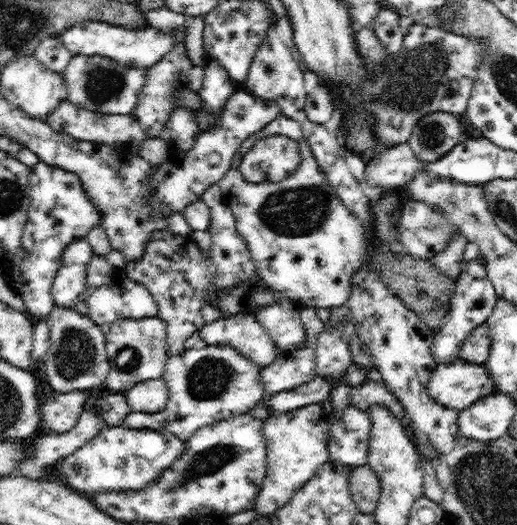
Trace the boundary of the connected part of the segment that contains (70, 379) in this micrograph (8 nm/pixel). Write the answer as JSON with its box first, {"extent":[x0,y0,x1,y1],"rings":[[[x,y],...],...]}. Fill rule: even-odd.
{"extent":[43,306,110,394],"rings":[[[55,306],[47,317],[51,345],[43,358],[43,369],[49,387],[56,394],[86,391],[94,393],[104,387],[110,363],[105,347],[104,328],[79,309]]]}

